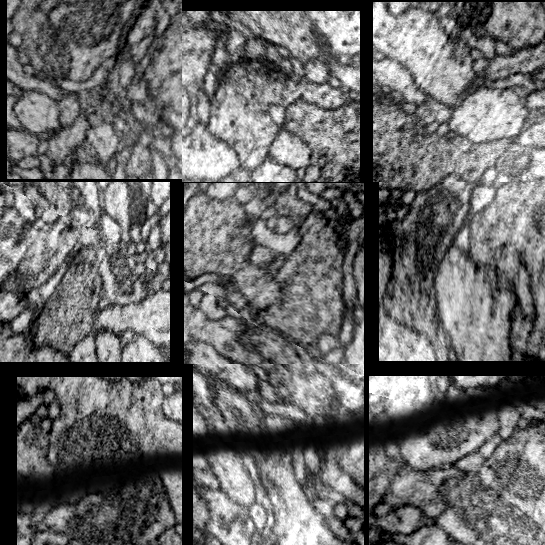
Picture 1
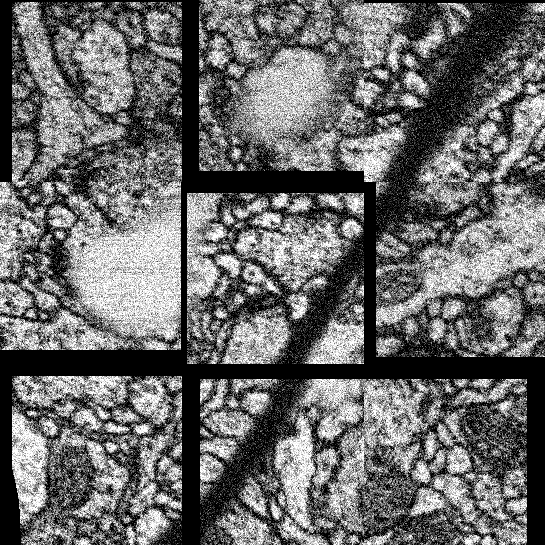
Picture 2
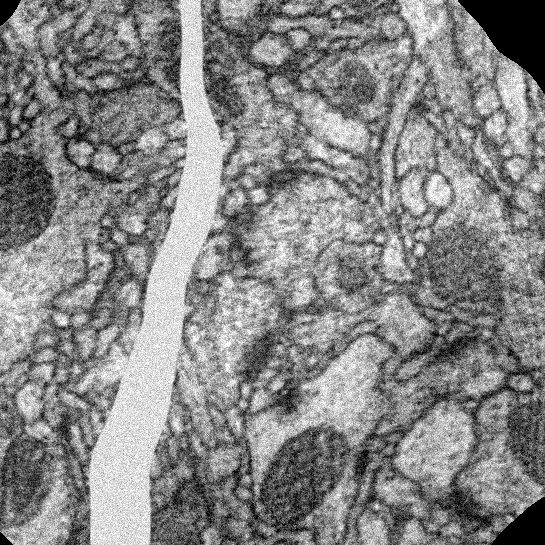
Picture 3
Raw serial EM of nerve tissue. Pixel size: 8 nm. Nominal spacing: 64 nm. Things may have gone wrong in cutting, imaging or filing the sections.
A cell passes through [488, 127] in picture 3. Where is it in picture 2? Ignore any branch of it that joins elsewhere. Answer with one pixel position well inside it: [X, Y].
[59, 216]

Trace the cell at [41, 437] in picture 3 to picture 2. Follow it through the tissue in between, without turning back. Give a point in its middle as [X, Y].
[536, 294]

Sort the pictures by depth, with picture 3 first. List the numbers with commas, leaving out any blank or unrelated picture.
3, 1, 2

